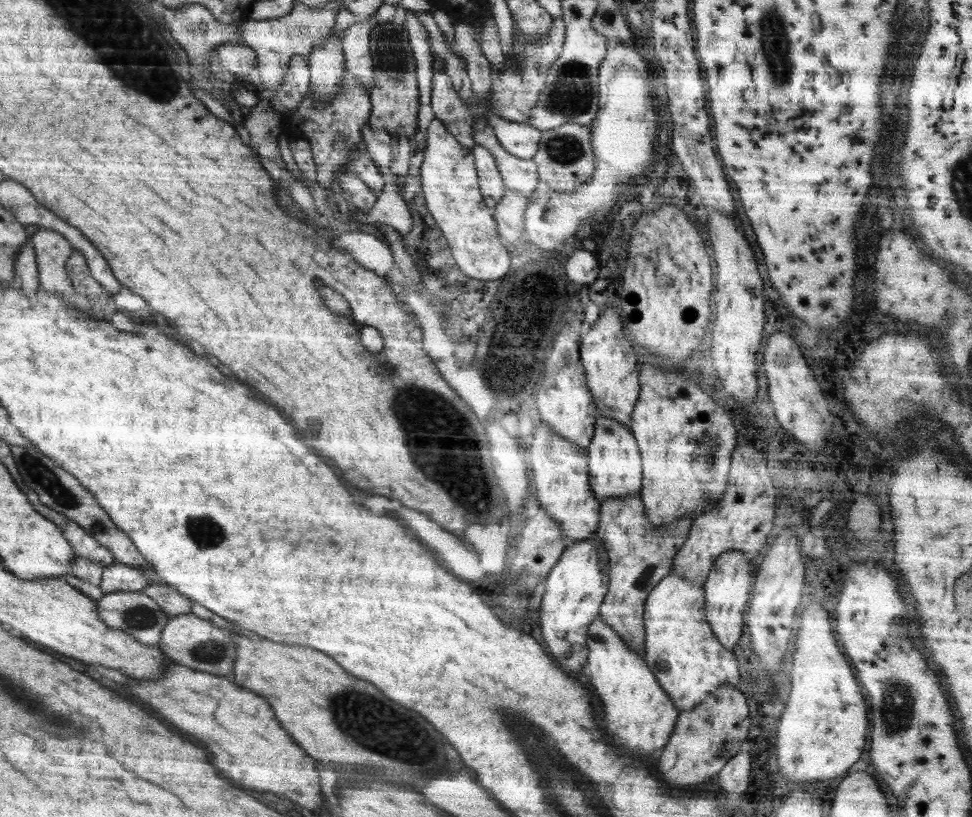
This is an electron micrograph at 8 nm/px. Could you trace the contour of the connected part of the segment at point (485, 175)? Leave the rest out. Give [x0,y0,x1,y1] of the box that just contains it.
[471,145,505,209]

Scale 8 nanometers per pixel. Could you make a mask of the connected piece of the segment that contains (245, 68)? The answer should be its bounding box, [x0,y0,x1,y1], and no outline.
[215,43,259,85]

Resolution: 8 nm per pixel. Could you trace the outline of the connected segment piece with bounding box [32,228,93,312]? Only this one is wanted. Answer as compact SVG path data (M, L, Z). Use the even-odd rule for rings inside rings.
M39 228L32 236L32 246L39 272L39 288L44 292L59 292L67 304L83 312L91 312L93 304L75 292L65 270L65 262L74 252L72 244L52 230Z

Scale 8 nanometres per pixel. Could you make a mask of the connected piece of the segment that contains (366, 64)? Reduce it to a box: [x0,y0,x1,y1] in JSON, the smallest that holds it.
[341,20,376,94]

